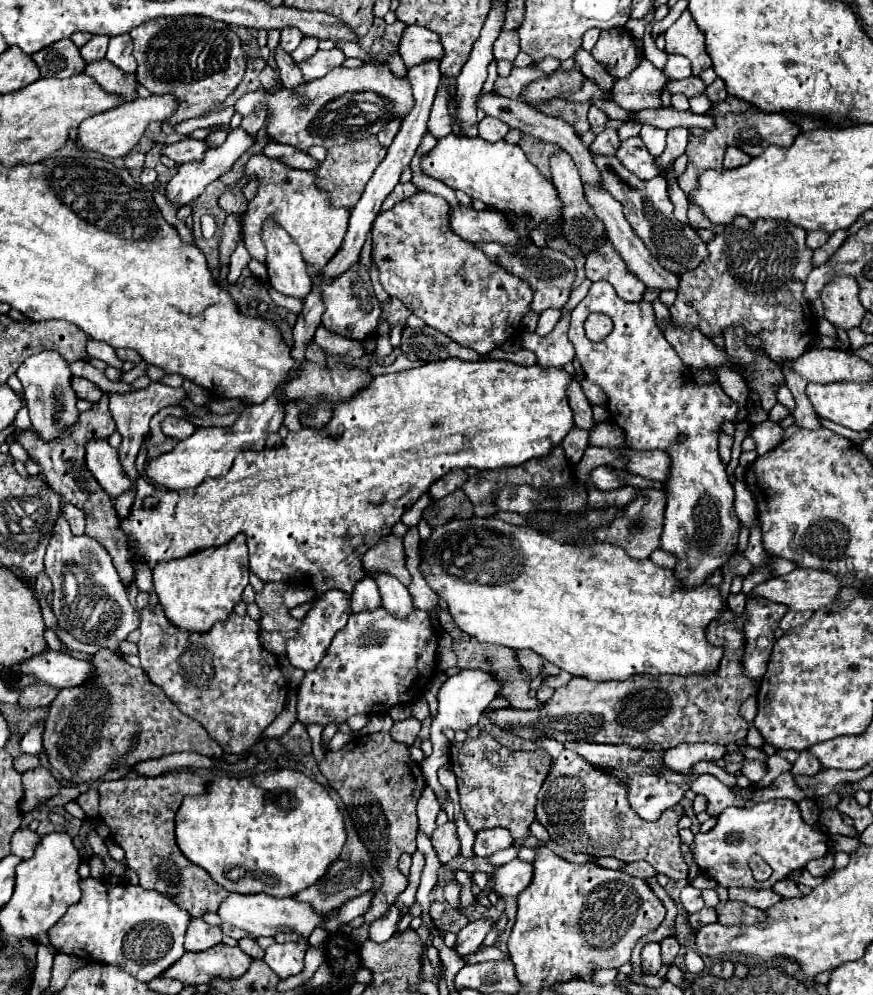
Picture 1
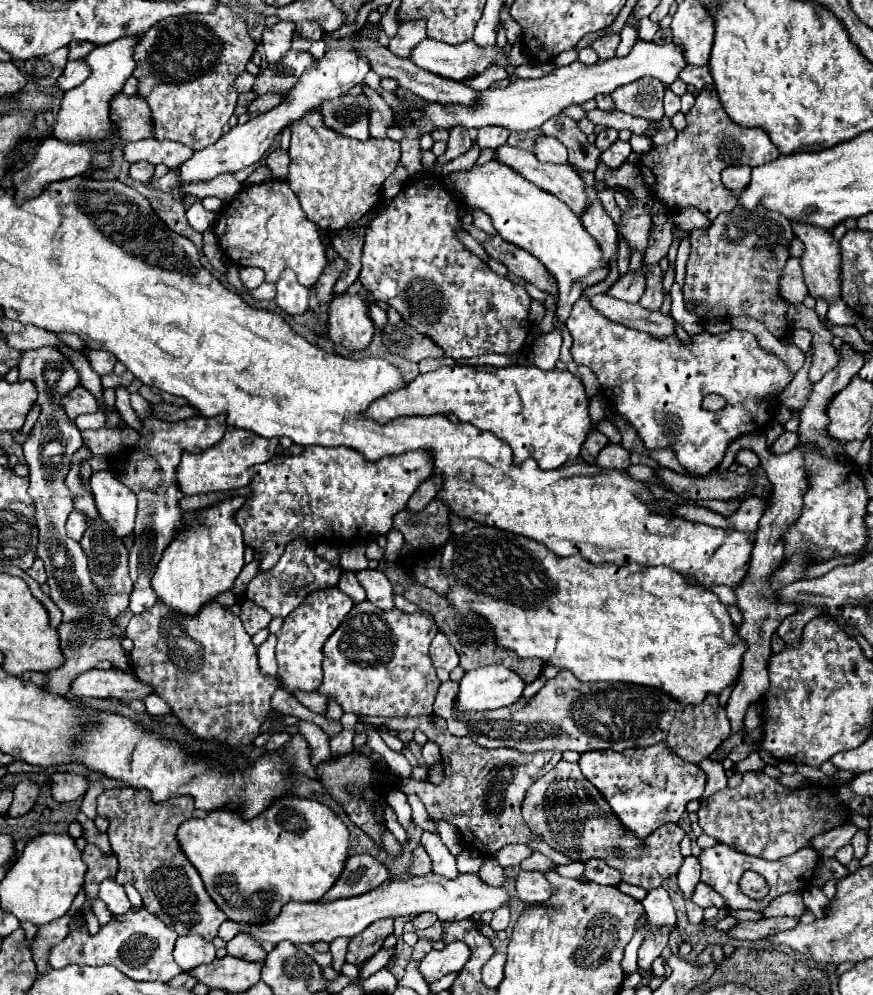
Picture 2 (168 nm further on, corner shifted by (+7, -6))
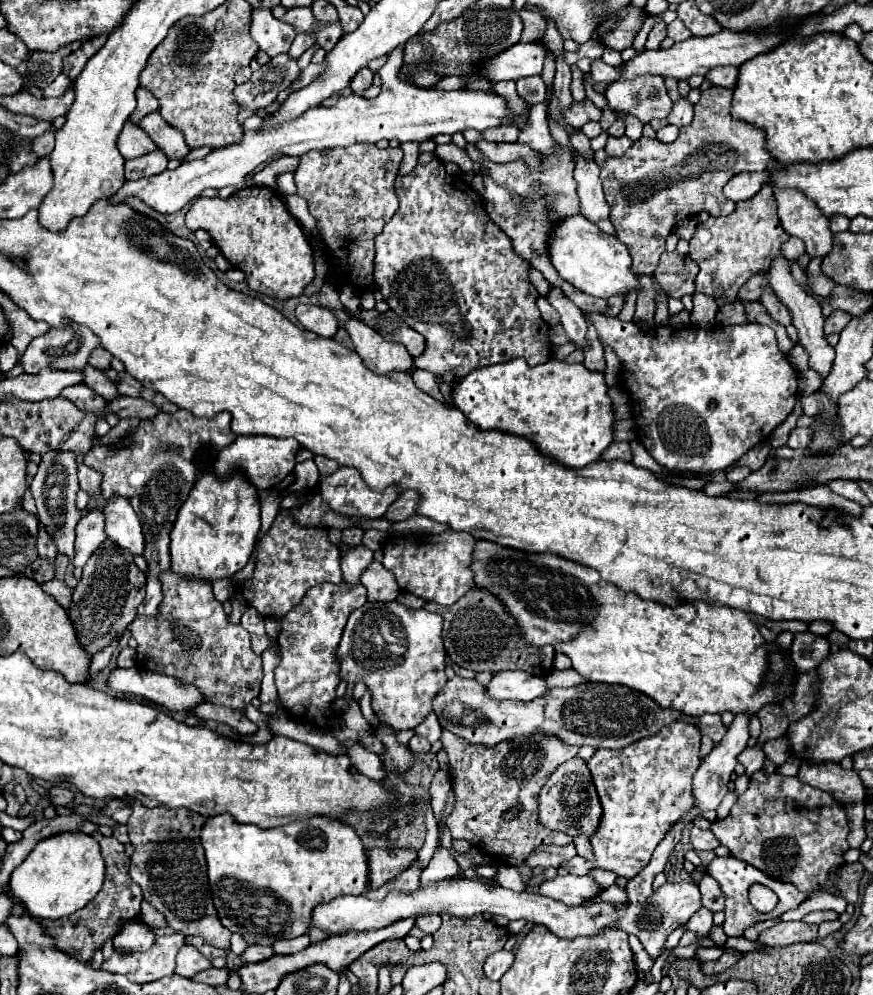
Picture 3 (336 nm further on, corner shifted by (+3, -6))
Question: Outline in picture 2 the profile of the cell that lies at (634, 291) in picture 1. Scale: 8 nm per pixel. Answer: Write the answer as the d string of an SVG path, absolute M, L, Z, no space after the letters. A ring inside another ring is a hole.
M588 188L588 196L592 198L592 206L588 208L588 212L582 216L582 224L588 230L588 234L592 238L596 238L600 250L602 250L602 258L606 260L606 266L610 268L612 258L618 250L618 232L614 222L606 216L602 204L596 198L596 192L592 188Z

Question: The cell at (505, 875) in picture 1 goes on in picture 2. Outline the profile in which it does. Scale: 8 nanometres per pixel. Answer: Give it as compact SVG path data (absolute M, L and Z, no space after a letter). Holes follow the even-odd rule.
M520 870L520 874L516 876L516 894L518 894L518 900L522 900L524 904L544 902L552 896L552 892L554 890L550 888L542 872Z

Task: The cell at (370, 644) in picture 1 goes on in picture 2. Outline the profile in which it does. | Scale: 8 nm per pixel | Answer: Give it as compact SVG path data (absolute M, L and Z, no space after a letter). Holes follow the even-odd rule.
M362 602L358 606L354 606L348 616L344 618L344 622L338 626L338 630L326 640L324 644L324 680L320 684L320 694L324 694L328 698L328 702L336 700L344 712L352 712L352 714L362 714L362 716L382 716L382 718L392 718L392 716L430 716L432 714L432 704L434 704L434 698L436 698L436 692L438 692L438 686L440 686L440 680L436 678L436 668L432 666L432 660L428 656L428 646L432 642L432 638L436 636L438 628L434 624L432 618L428 616L422 616L422 614L404 614L400 610L380 610L376 606L372 606L370 602Z

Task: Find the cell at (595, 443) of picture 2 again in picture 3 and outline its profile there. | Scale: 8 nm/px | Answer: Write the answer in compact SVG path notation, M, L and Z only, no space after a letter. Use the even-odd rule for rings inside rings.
M612 442L610 448L602 454L604 460L624 460L630 462L632 460L632 450L628 442Z

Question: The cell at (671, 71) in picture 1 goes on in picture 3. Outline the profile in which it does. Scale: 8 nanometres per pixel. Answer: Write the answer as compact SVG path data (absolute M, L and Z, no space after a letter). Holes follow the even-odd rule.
M716 66L706 74L706 80L710 80L714 86L724 86L724 88L734 88L738 78L738 68L734 66Z

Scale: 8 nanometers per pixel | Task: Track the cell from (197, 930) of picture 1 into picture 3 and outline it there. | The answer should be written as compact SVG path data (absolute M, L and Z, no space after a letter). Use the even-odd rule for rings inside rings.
M182 946L176 956L174 974L182 976L182 978L192 978L194 974L208 970L208 968L210 968L210 960L204 958L194 946Z

